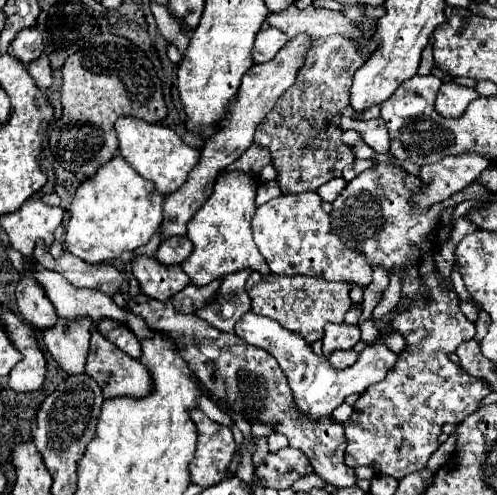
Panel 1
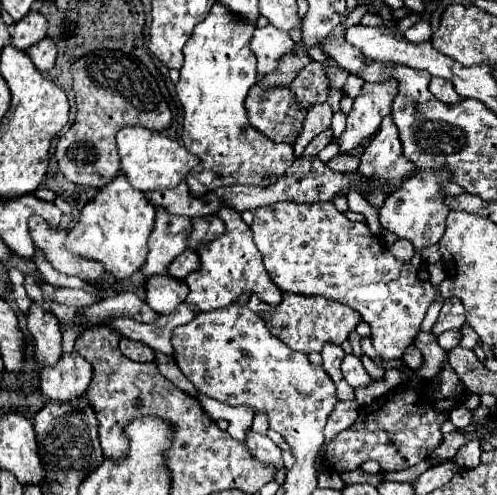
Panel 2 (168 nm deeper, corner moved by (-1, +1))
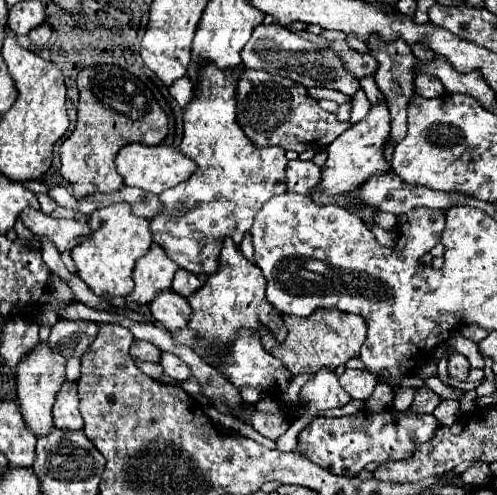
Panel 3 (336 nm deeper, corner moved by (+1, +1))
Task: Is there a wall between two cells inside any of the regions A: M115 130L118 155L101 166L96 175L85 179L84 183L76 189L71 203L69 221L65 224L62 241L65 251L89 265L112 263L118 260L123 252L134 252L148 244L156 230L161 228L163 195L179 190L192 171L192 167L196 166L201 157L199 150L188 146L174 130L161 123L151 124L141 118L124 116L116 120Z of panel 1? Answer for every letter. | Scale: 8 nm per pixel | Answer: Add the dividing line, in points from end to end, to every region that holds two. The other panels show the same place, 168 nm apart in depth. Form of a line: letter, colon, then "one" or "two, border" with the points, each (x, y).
A: two, border (118, 153), (138, 174), (148, 179), (152, 186), (162, 195)

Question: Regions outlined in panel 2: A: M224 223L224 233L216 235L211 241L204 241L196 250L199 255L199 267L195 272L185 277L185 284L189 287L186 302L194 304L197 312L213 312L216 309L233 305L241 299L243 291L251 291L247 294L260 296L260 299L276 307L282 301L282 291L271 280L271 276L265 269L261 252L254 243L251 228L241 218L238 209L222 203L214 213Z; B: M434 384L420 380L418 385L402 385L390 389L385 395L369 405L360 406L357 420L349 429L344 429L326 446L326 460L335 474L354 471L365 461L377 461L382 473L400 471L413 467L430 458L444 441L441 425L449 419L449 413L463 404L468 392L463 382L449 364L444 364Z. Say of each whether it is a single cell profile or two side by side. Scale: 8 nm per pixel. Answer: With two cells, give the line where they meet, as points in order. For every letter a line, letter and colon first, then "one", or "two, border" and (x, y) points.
A: one
B: one

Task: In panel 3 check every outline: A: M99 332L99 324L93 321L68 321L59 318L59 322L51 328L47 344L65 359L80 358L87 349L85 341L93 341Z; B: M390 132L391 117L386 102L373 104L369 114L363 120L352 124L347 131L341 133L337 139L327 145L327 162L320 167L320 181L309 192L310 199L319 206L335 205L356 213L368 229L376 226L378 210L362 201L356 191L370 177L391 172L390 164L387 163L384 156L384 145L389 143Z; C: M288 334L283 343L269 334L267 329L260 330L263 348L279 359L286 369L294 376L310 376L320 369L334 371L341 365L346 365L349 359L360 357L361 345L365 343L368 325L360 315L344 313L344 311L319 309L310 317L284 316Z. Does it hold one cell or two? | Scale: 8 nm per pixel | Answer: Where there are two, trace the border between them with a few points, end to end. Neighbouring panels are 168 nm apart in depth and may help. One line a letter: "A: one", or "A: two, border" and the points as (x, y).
A: one
B: one
C: one

